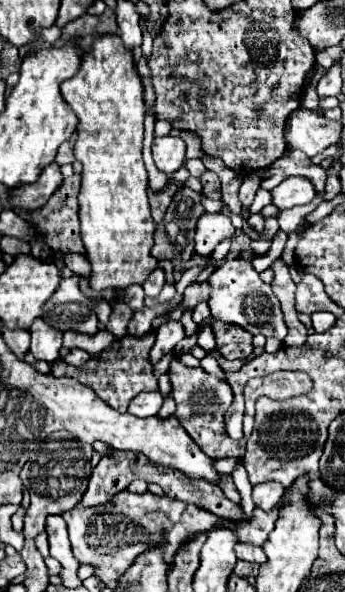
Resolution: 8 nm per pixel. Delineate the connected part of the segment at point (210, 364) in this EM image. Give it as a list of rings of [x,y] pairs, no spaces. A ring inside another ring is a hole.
[[[206,356],[206,358],[202,358],[202,364],[200,364],[206,372],[210,372],[210,374],[214,374],[214,376],[218,376],[220,380],[224,380],[226,382],[226,372],[218,366],[218,362],[212,358],[212,356]]]

